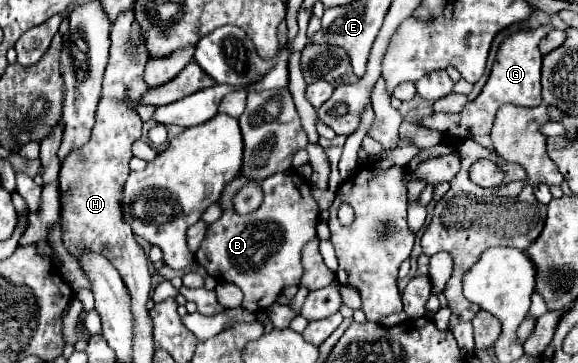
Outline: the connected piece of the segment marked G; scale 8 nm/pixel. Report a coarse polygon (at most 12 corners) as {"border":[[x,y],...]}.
{"border":[[553,27],[501,41],[481,95],[459,115],[421,125],[451,143],[491,131],[503,103],[541,105],[539,41]]}

